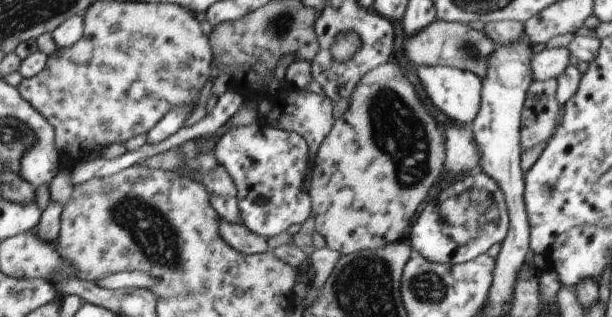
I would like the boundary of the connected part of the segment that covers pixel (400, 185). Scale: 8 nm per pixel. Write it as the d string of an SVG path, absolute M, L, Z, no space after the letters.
M387 62L379 67L368 71L359 79L350 95L350 104L343 117L334 120L329 135L317 151L311 169L308 193L312 203L311 215L313 215L315 230L325 238L326 246L329 249L337 250L340 255L347 255L357 252L375 251L387 244L399 242L406 239L409 232L409 223L413 215L417 213L417 207L425 201L429 190L437 182L442 173L442 166L445 163L445 134L441 131L435 118L425 108L409 79L402 73L399 65Z

